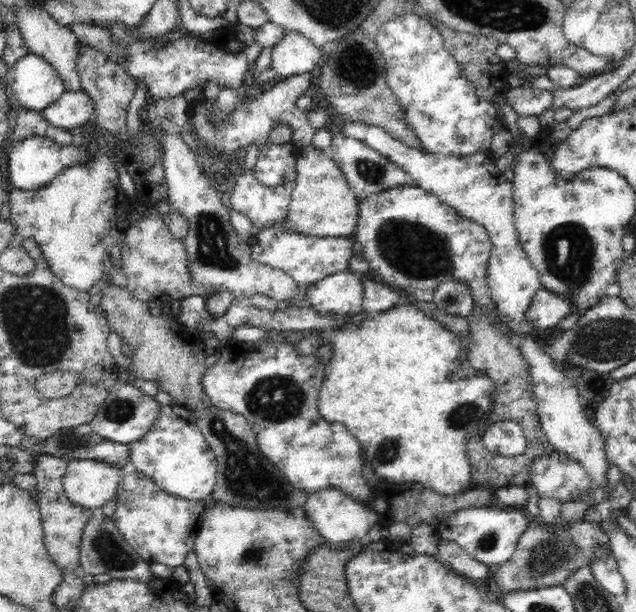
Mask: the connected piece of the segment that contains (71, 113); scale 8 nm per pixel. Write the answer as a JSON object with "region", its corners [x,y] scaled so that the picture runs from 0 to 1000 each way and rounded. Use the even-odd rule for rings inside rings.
{"region":[[[101,150],[68,183],[69,194],[90,209],[113,212],[146,198],[149,167],[135,150]]]}

